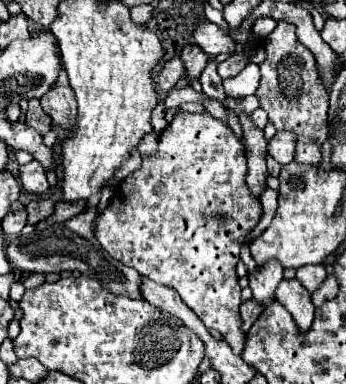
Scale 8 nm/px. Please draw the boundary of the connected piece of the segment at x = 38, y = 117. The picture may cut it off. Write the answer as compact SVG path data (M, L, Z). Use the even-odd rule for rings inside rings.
M32 99L28 101L28 111L26 111L26 125L36 129L38 133L48 133L50 131L50 117L44 113L44 109L40 107L40 101L38 99Z

